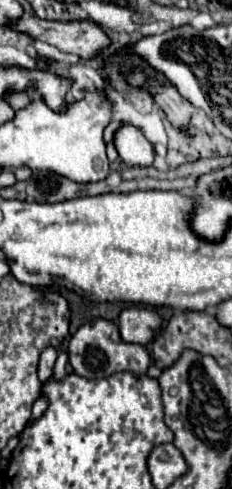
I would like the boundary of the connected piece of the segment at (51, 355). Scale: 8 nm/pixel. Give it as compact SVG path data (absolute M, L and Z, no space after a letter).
M53 347L45 349L38 362L38 378L41 383L45 383L52 375L53 369L58 357L58 350Z

